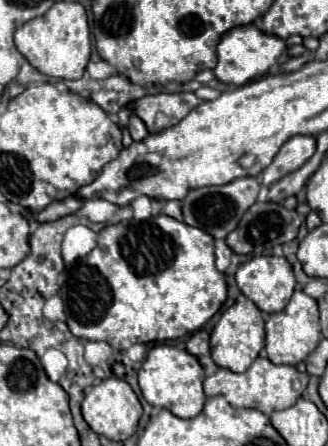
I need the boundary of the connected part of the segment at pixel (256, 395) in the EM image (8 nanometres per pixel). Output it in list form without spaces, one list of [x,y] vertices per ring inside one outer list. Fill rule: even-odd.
[[[210,355],[208,356],[209,358],[205,360],[200,358],[205,371],[204,393],[208,397],[224,395],[232,407],[252,407],[252,409],[262,411],[264,415],[270,415],[278,409],[292,407],[298,401],[298,397],[302,397],[302,393],[306,391],[306,385],[308,385],[308,373],[302,373],[292,365],[274,365],[266,357],[258,357],[250,365],[248,371],[234,373],[230,369],[218,367]]]

